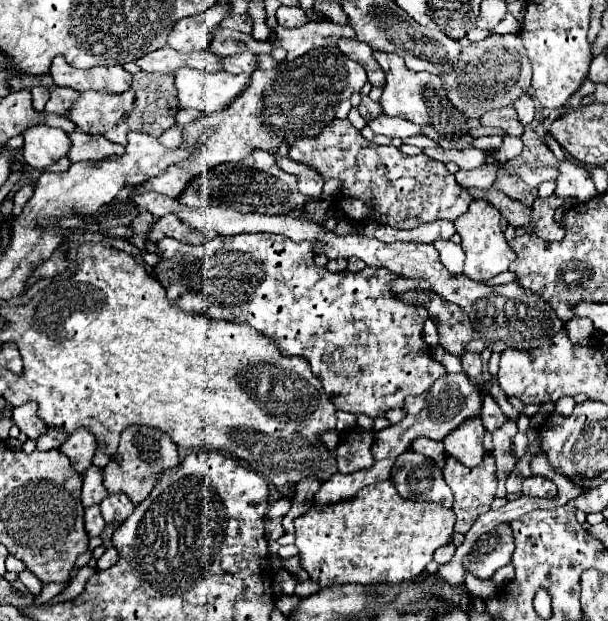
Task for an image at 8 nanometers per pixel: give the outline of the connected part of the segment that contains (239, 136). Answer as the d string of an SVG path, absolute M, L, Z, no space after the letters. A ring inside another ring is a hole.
M315 49L315 53L307 53L293 63L275 67L273 71L257 69L251 75L249 87L227 109L203 115L201 121L183 127L181 149L193 149L189 159L169 167L165 175L149 179L145 187L147 191L179 199L193 177L207 173L215 165L243 161L255 149L275 153L281 143L291 145L303 137L317 137L323 131L323 125L335 119L339 103L349 99L353 93L359 93L365 83L365 69L343 57L339 49ZM207 129L213 133L199 145L199 137Z

